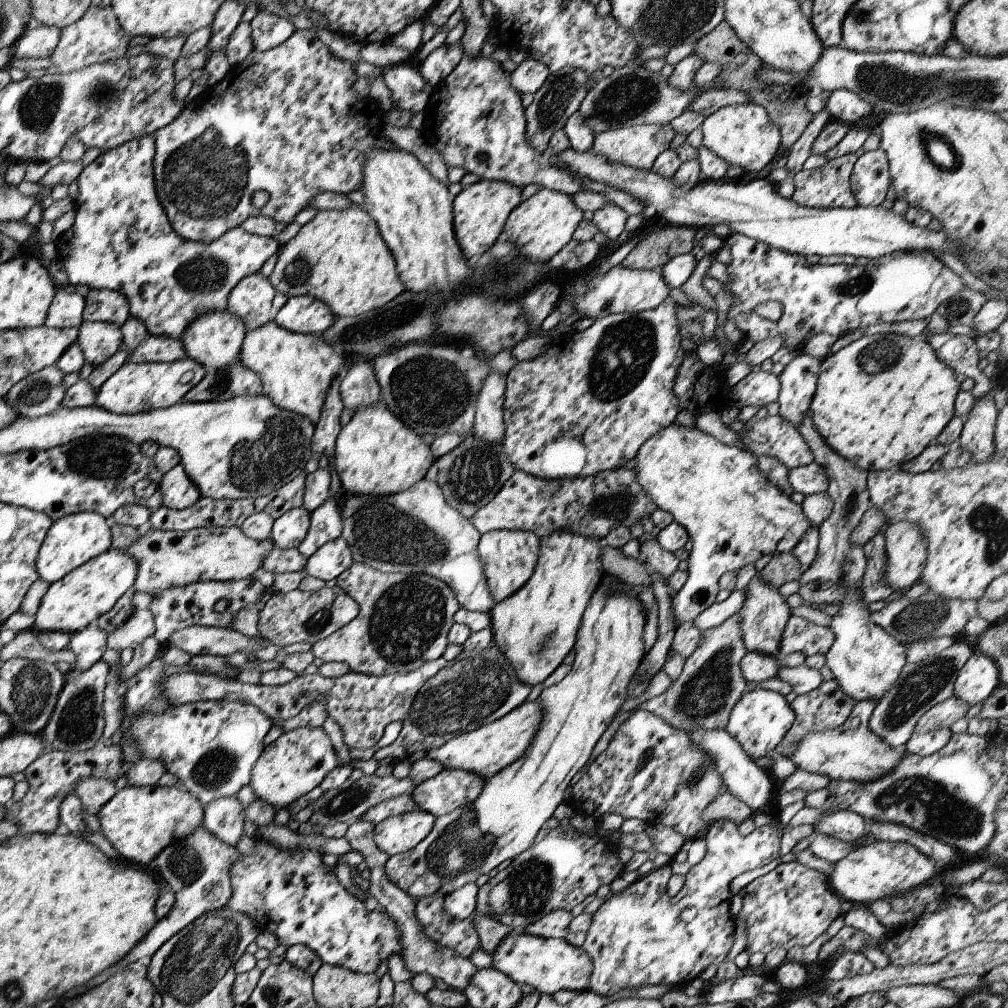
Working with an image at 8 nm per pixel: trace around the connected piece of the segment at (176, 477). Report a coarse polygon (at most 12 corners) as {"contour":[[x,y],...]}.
{"contour":[[181,463],[163,476],[162,505],[189,508],[201,498]]}

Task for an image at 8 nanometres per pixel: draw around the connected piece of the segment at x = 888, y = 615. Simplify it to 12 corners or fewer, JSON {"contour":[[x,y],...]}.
{"contour":[[928,591],[900,598],[871,620],[906,646],[955,638],[976,600]]}

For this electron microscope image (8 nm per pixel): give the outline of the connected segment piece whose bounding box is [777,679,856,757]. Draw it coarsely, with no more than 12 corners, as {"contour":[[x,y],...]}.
{"contour":[[835,679],[790,704],[795,721],[777,751],[794,754],[816,729],[844,724],[856,702]]}

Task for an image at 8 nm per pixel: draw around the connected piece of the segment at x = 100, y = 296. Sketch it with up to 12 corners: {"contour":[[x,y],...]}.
{"contour":[[91,289],[85,321],[122,327],[130,316],[120,292]]}

